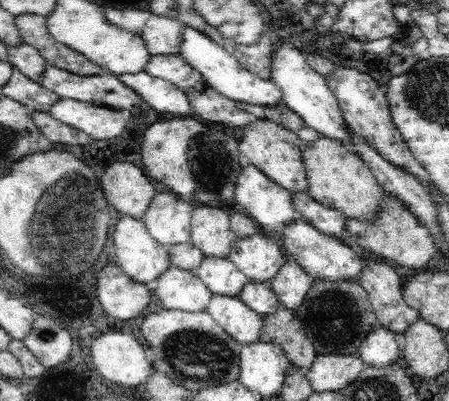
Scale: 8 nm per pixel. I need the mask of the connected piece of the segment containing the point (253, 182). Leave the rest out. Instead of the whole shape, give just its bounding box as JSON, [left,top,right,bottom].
[234,166,298,234]

